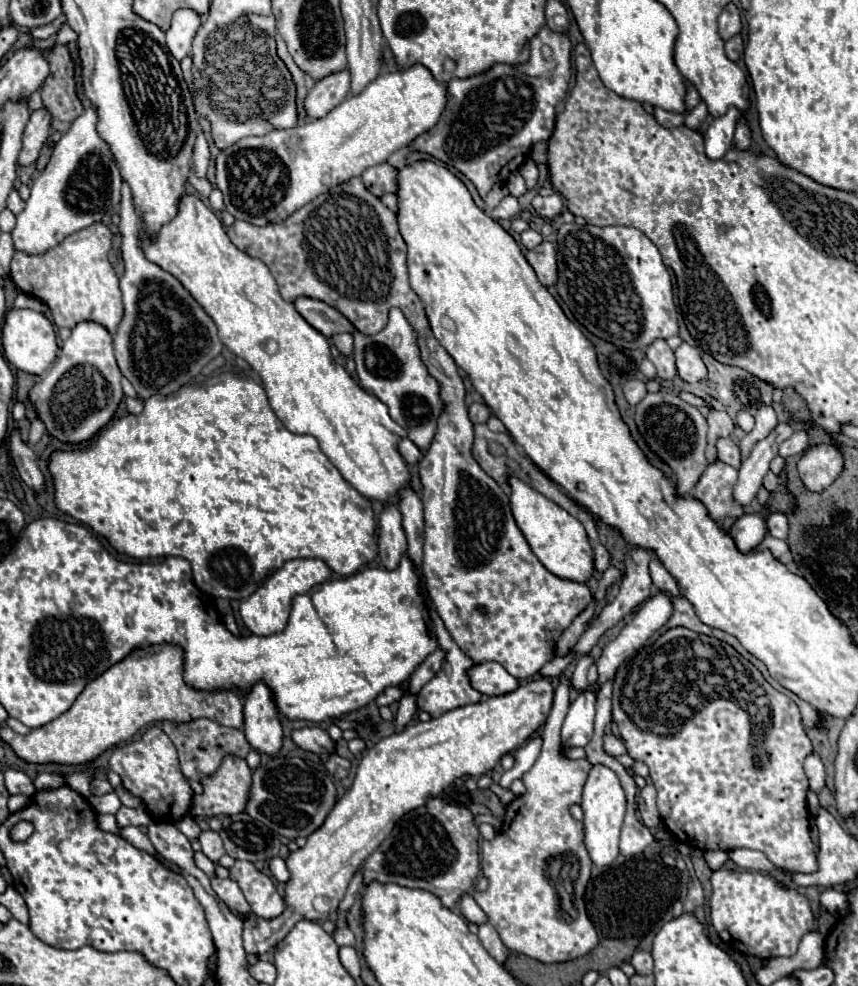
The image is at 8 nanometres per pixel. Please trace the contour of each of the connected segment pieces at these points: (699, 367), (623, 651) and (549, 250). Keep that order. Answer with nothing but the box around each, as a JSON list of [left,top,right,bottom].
[[676,342,706,382],[596,592,674,684],[526,242,558,286]]

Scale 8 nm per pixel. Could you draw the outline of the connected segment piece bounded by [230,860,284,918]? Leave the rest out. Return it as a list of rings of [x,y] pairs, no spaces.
[[[238,860],[230,868],[230,878],[240,884],[254,914],[264,918],[276,918],[284,912],[284,902],[274,882],[266,874],[256,870],[254,864]]]

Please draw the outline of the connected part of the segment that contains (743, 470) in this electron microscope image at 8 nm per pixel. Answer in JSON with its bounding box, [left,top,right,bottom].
[734,422,792,506]

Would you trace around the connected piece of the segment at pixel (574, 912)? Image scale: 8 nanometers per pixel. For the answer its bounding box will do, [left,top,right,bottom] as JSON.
[472,676,598,962]

